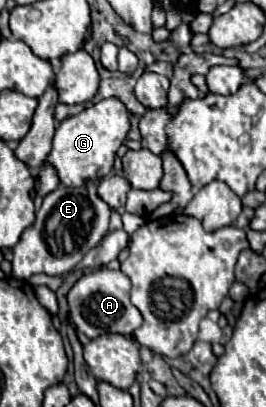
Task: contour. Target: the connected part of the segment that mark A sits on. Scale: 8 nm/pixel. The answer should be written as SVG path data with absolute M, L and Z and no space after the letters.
M100 267L94 273L80 277L68 293L68 305L70 321L80 333L84 333L90 339L104 333L130 335L134 329L142 325L140 311L130 303L130 279L122 271Z

